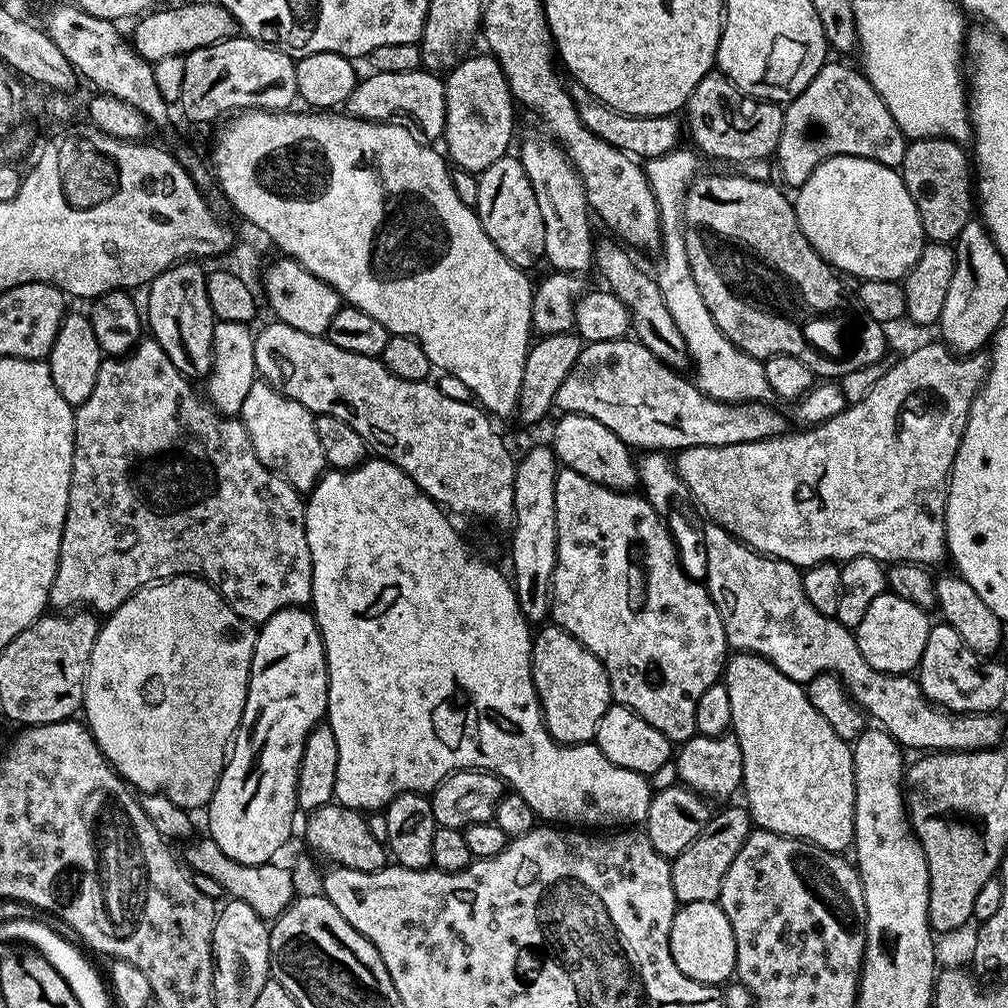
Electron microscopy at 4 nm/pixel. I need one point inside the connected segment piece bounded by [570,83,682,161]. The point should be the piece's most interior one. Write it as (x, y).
(648, 137)

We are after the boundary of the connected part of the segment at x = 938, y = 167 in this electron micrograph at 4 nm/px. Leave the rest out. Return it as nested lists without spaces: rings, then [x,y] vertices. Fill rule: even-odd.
[[[938,138],[914,140],[905,147],[898,171],[917,207],[925,237],[933,244],[952,244],[973,219],[974,168],[964,151],[952,140]]]

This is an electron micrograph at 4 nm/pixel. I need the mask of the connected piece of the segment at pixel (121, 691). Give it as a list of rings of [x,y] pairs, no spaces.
[[[173,576],[171,580],[162,580],[149,584],[146,588],[139,588],[105,620],[108,621],[100,624],[100,633],[96,635],[94,650],[88,659],[88,672],[84,675],[82,716],[88,729],[92,731],[96,744],[108,759],[108,763],[116,769],[120,779],[137,793],[161,792],[166,798],[170,798],[170,802],[178,806],[189,810],[203,809],[212,798],[220,772],[224,769],[226,753],[235,737],[236,727],[240,724],[242,710],[246,706],[248,675],[256,645],[257,629],[238,614],[234,614],[232,607],[217,594],[216,589],[211,588],[198,576]]]

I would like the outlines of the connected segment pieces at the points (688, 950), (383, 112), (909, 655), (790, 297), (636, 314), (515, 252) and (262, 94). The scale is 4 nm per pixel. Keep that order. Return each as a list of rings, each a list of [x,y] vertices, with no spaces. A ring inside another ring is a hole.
[[[717,901],[690,902],[677,907],[668,941],[670,954],[686,978],[713,986],[723,985],[733,979],[736,970],[734,930],[730,926],[730,918],[726,918]]]
[[[432,70],[406,74],[372,72],[357,83],[347,100],[347,111],[359,120],[407,122],[425,141],[439,141],[443,137],[446,122],[446,94],[444,80],[436,76],[439,75]]]
[[[886,590],[874,602],[870,602],[870,610],[866,610],[862,622],[854,629],[858,650],[862,650],[862,658],[879,672],[889,672],[895,676],[908,674],[919,665],[922,650],[926,650],[926,638],[930,627],[929,613],[914,602],[900,598]]]
[[[701,174],[693,180],[692,185],[688,188],[688,193],[684,196],[684,241],[686,242],[686,254],[690,258],[690,270],[694,274],[694,282],[698,282],[698,294],[702,294],[702,302],[706,302],[706,310],[710,310],[710,314],[714,318],[714,322],[718,326],[718,330],[722,330],[722,334],[726,334],[726,338],[730,338],[730,342],[734,342],[734,346],[738,346],[742,349],[746,354],[750,354],[751,356],[756,357],[757,360],[763,362],[768,359],[770,356],[777,356],[778,350],[780,350],[780,326],[778,326],[778,322],[770,322],[770,310],[774,310],[776,314],[782,314],[784,318],[790,318],[798,328],[800,328],[800,332],[802,332],[802,336],[804,336],[804,346],[808,346],[810,344],[810,322],[814,320],[814,318],[818,318],[818,314],[814,314],[812,310],[824,310],[824,308],[818,308],[818,306],[812,306],[810,304],[810,300],[806,298],[806,294],[804,294],[804,290],[802,290],[802,286],[790,276],[790,274],[786,274],[784,270],[792,270],[792,266],[794,266],[794,262],[796,264],[802,264],[802,262],[798,262],[798,252],[802,250],[802,258],[812,258],[812,256],[806,256],[806,254],[810,254],[810,249],[812,248],[810,242],[807,241],[806,234],[802,232],[799,228],[798,218],[796,217],[796,212],[793,208],[793,201],[791,199],[788,200],[783,196],[782,193],[779,192],[777,185],[775,183],[771,183],[766,180],[751,180],[749,176],[746,174],[740,174],[740,176],[708,176],[709,174]],[[784,248],[790,250],[790,258],[784,258]]]
[[[610,240],[598,242],[594,249],[593,265],[598,270],[605,287],[617,296],[627,307],[631,320],[631,331],[635,339],[640,341],[650,354],[654,354],[661,362],[667,364],[673,370],[680,370],[689,363],[688,347],[682,338],[682,330],[678,330],[678,322],[666,310],[666,298],[662,298],[662,290],[657,286],[655,279],[636,268],[628,251],[619,243],[614,244]]]
[[[509,154],[498,158],[494,166],[479,173],[478,202],[475,210],[486,234],[492,232],[490,236],[496,236],[494,246],[498,246],[498,250],[504,248],[502,254],[510,263],[528,270],[531,269],[530,266],[535,262],[536,256],[543,257],[544,226],[541,211],[530,178],[515,155]]]
[[[243,34],[189,52],[184,57],[186,78],[182,78],[179,111],[184,111],[186,119],[204,124],[207,120],[219,121],[225,114],[241,110],[282,112],[291,109],[295,105],[292,103],[298,100],[296,63],[287,51],[250,40]]]

